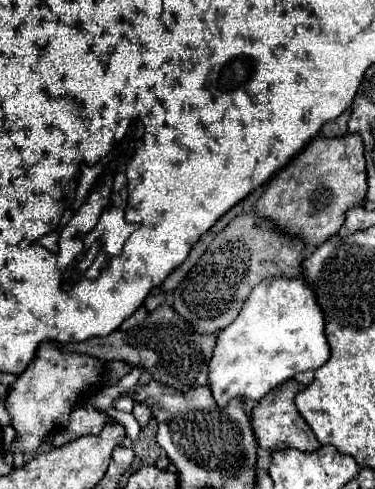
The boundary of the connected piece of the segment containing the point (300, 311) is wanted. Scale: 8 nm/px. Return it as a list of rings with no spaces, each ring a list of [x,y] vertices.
[[[264,280],[250,292],[236,320],[216,338],[216,348],[208,364],[210,390],[220,408],[232,398],[260,400],[294,374],[320,368],[328,356],[324,314],[304,280]]]

